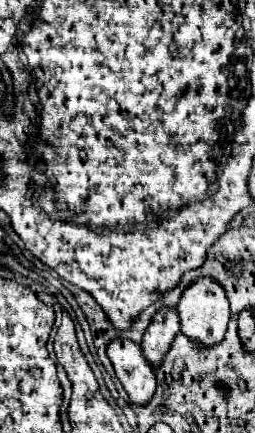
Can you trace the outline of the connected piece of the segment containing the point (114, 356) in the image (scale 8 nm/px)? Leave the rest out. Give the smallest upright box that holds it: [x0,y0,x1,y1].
[107,339,155,405]

